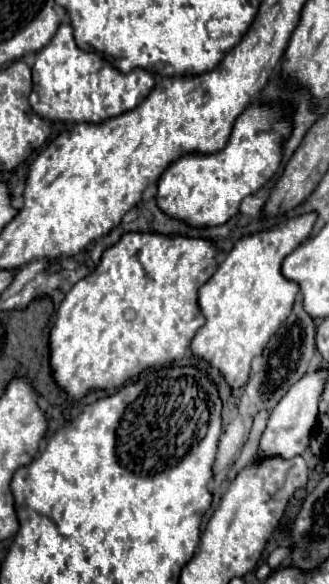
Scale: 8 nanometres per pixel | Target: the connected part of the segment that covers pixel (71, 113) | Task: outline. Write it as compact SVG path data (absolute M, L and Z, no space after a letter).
M62 23L56 31L56 35L50 39L46 47L36 53L36 61L32 67L32 79L34 79L34 89L30 93L30 107L34 113L42 115L48 121L90 121L90 123L100 123L102 119L110 119L116 115L122 115L130 109L134 109L154 87L154 75L148 73L146 69L132 69L130 73L118 71L108 59L100 57L98 53L84 51L76 45L74 35L72 35L72 25Z

